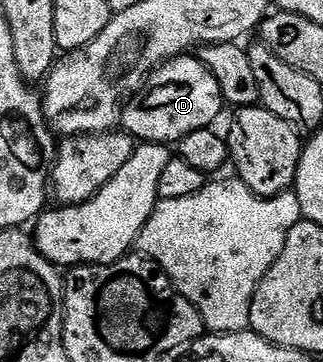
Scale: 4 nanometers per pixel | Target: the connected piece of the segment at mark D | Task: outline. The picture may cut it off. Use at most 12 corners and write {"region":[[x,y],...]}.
{"region":[[192,54],[160,65],[122,128],[175,145],[213,127],[224,95]]}

